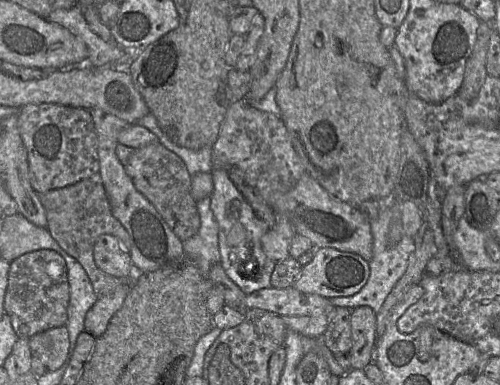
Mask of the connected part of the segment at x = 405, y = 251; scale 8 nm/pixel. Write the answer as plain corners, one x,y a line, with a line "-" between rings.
369,200
378,201
380,203
379,216
374,221
370,221
374,247
373,257
370,261
370,276
365,286
355,295
348,297
328,298
335,307
346,307
355,309
359,306
369,306
378,313
386,300
389,293
392,291
396,283
404,275
408,259
414,250
414,238
405,235
396,246
389,245
389,230
392,220
392,212
387,200

